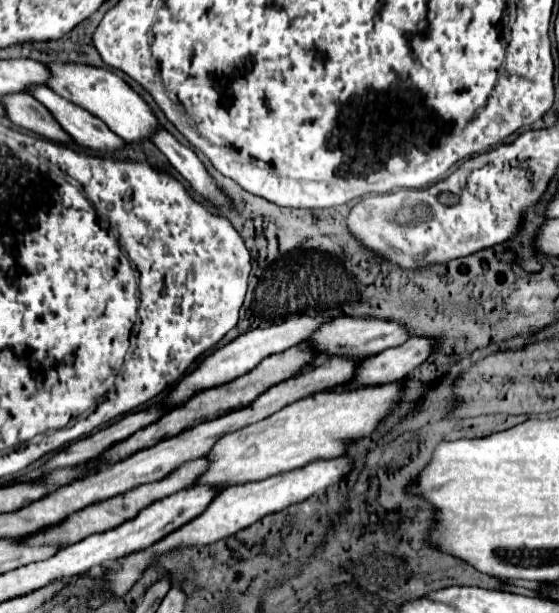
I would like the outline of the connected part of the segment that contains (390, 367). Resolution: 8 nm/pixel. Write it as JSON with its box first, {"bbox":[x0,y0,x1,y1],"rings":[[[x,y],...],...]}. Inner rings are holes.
{"bbox":[351,337,437,387],"rings":[[[411,337],[399,347],[371,355],[363,361],[365,365],[359,365],[359,377],[355,377],[351,387],[361,387],[369,383],[379,385],[403,379],[407,377],[407,373],[411,373],[429,359],[435,345],[437,341],[433,337]]]}

